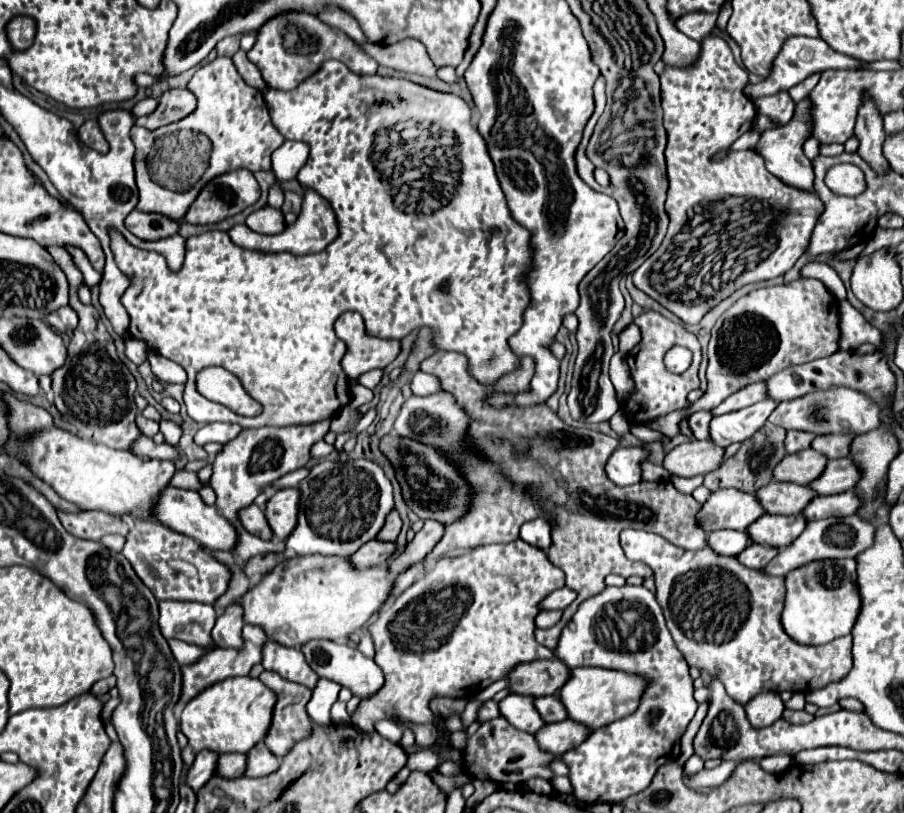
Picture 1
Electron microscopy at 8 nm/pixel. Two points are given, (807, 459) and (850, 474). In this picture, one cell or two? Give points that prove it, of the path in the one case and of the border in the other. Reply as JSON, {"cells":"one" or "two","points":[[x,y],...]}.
{"cells":"two","points":[[808,485],[810,482],[812,482],[812,480],[817,480],[818,476],[822,475],[823,469],[826,467],[827,464],[827,460]]}

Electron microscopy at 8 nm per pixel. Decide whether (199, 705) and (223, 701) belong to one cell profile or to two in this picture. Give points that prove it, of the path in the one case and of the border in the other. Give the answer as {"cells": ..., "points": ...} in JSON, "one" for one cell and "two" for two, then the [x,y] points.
{"cells":"one","points":[[211,697]]}

